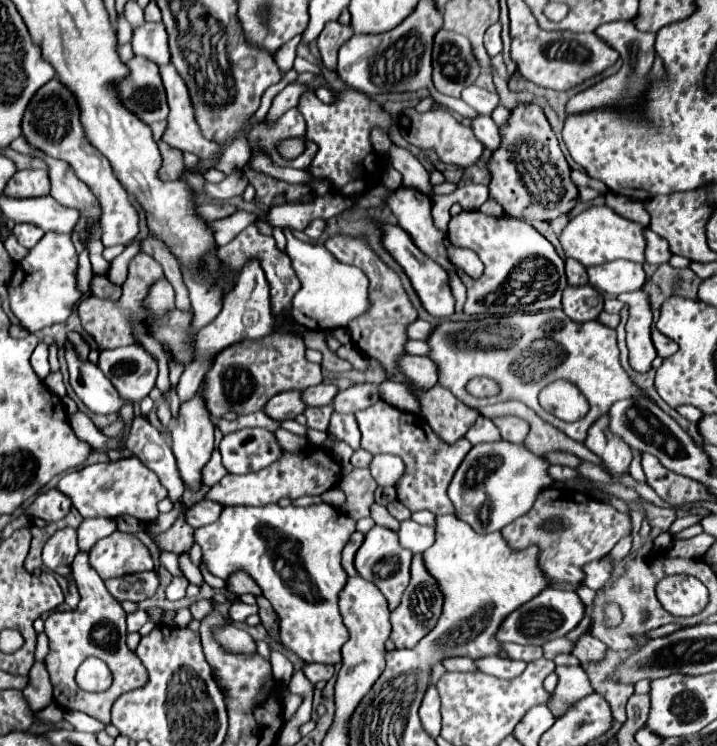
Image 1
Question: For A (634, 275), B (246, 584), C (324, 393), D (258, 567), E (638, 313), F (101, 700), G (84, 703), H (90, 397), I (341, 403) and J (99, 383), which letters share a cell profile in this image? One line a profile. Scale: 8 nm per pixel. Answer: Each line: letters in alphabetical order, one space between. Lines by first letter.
A
B
C
D
E
F G
H J
I

